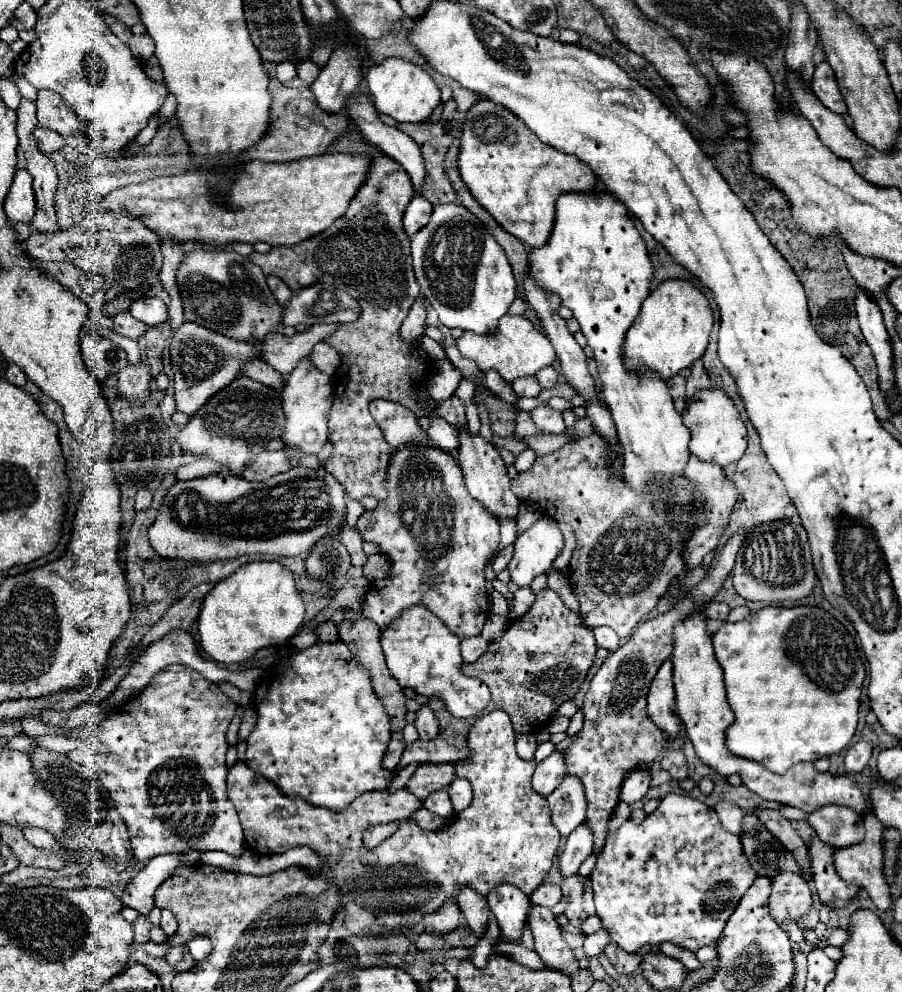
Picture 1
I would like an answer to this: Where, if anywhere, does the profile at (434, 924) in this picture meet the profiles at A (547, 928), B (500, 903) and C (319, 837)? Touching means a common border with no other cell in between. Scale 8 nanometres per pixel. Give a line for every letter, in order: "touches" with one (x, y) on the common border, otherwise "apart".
A: apart
B: apart
C: touches (437, 907)

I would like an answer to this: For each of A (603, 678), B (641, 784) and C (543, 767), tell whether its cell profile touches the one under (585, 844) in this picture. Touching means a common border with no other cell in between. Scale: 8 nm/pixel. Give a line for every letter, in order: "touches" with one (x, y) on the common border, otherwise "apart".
A: touches (593, 834)
B: apart
C: apart

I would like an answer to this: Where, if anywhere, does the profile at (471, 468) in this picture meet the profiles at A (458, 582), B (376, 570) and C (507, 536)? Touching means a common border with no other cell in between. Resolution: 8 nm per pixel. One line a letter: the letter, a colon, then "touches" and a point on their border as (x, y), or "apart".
A: touches (468, 490)
B: apart
C: touches (507, 517)

